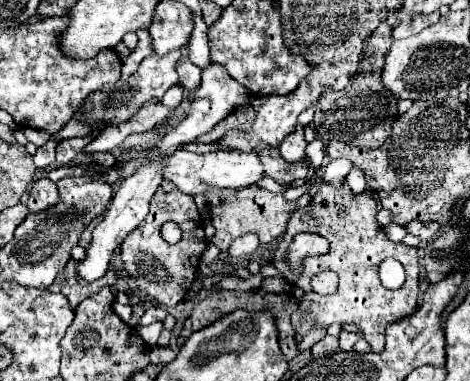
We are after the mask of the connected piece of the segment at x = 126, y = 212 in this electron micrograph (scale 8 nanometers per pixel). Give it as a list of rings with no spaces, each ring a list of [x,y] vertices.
[[[159,161],[143,165],[135,175],[131,175],[131,177],[127,177],[127,179],[121,181],[121,185],[119,185],[117,193],[113,195],[107,211],[103,213],[103,221],[93,229],[93,241],[87,247],[85,259],[77,261],[77,265],[75,265],[77,275],[81,275],[85,281],[95,281],[95,279],[101,279],[105,275],[113,251],[147,217],[147,213],[149,213],[149,201],[155,195],[155,191],[157,191],[159,185],[161,185],[161,163]]]

